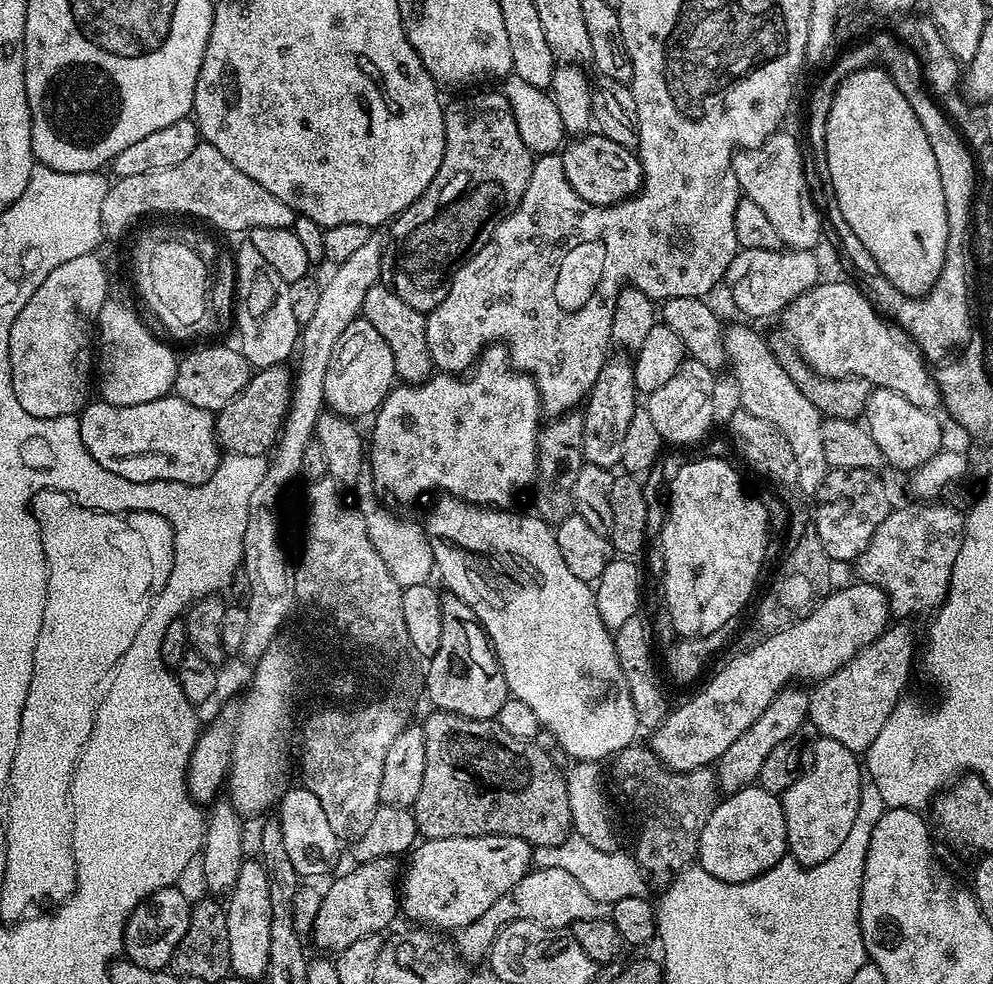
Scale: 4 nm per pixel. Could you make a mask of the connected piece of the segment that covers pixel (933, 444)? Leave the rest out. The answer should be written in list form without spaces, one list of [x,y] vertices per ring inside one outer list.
[[[873,387],[866,409],[866,427],[871,432],[874,442],[882,450],[885,461],[896,468],[913,470],[922,466],[941,450],[941,421],[936,421],[937,413],[927,408],[914,406],[906,402],[902,394],[889,388]]]

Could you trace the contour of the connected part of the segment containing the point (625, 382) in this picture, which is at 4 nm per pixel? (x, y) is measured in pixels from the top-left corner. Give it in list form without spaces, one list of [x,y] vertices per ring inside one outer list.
[[[613,355],[605,360],[594,386],[582,404],[584,425],[582,426],[582,446],[584,459],[594,466],[615,469],[622,458],[626,430],[638,407],[638,393],[634,382],[632,360],[627,355]]]

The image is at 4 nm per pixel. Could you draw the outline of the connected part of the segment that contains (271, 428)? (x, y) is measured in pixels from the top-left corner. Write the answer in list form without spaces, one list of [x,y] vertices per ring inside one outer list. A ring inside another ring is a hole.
[[[284,364],[253,371],[252,377],[241,392],[227,406],[215,413],[217,445],[225,453],[234,456],[267,457],[273,451],[288,415],[293,387],[293,369]]]

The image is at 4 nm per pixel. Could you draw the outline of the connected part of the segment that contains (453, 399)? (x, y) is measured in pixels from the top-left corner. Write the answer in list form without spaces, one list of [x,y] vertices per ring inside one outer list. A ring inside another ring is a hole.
[[[490,344],[485,347],[484,351],[481,352],[479,360],[476,361],[474,367],[467,374],[433,374],[428,377],[427,380],[422,384],[405,384],[401,383],[399,386],[393,387],[392,391],[389,392],[388,397],[382,401],[379,408],[376,409],[374,413],[374,419],[371,421],[372,424],[372,436],[370,432],[370,443],[366,448],[366,460],[370,465],[370,476],[372,472],[372,480],[377,484],[378,487],[381,488],[382,491],[385,492],[388,496],[393,496],[394,499],[397,500],[400,504],[412,504],[416,499],[419,498],[423,492],[432,492],[435,488],[441,488],[439,491],[441,493],[457,496],[459,500],[464,500],[467,504],[482,504],[486,508],[502,508],[505,510],[511,509],[513,507],[512,504],[516,499],[519,498],[520,495],[527,493],[529,491],[530,485],[536,479],[536,440],[540,436],[540,430],[542,427],[542,409],[540,407],[540,395],[538,394],[538,386],[534,383],[531,376],[527,376],[524,372],[517,372],[515,368],[512,366],[512,361],[508,355],[508,350],[505,345],[499,344]]]

